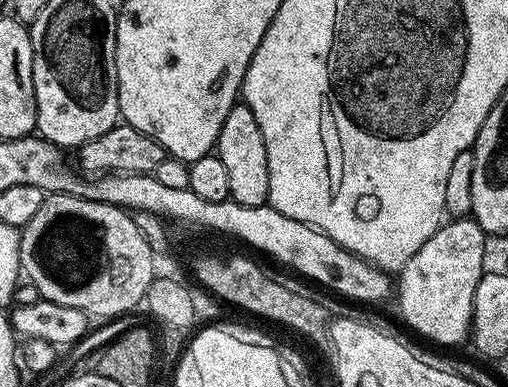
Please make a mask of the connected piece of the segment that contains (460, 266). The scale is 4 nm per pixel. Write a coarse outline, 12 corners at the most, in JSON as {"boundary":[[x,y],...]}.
{"boundary":[[445,222],[398,272],[400,315],[432,343],[469,338],[484,231]]}

